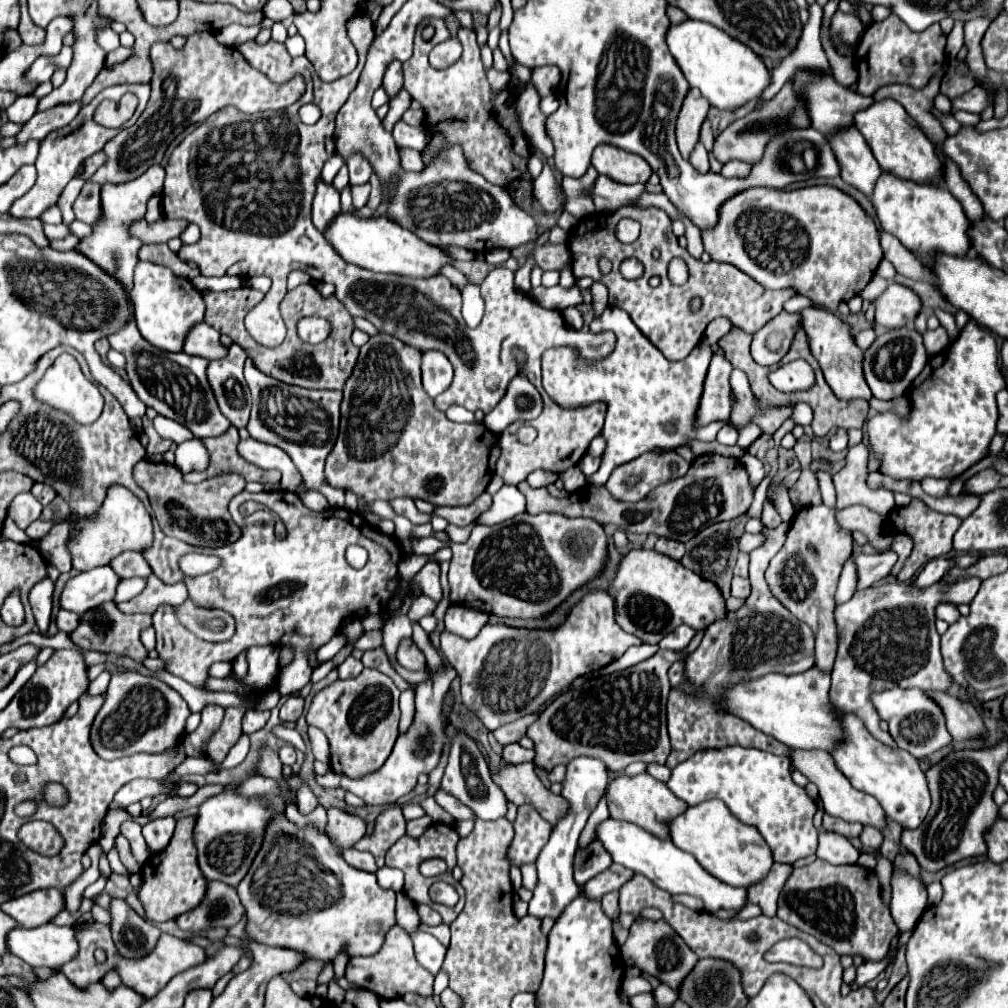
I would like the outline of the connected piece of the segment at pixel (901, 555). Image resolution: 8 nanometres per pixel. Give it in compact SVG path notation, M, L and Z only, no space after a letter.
M896 534L896 542L892 544L890 551L898 554L898 560L896 560L894 570L900 570L900 568L904 566L906 558L908 558L908 556L910 556L910 552L912 552L912 540L910 540L906 534Z

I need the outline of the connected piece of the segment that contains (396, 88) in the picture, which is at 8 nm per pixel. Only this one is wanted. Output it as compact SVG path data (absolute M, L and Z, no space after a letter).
M392 62L390 64L390 68L386 70L382 88L386 90L386 94L388 94L390 100L402 90L402 64L400 62Z

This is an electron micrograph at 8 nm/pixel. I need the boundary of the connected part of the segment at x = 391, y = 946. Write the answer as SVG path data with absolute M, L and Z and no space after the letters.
M394 926L388 932L386 942L384 942L380 952L372 954L372 956L358 956L358 958L350 958L348 960L346 980L356 984L358 988L374 992L380 998L392 1000L392 998L404 996L406 992L416 992L416 994L422 994L422 996L432 996L434 976L426 968L422 968L418 964L418 960L414 956L414 948L412 948L410 936L400 926Z

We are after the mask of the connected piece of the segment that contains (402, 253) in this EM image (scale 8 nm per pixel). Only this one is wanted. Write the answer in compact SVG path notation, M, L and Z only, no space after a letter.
M340 212L324 230L324 238L336 254L340 254L348 264L372 270L372 272L384 272L384 274L398 274L398 276L410 276L410 278L430 278L436 276L438 270L444 264L452 264L452 260L436 246L426 244L410 230L390 222L388 218L360 218L352 212Z

